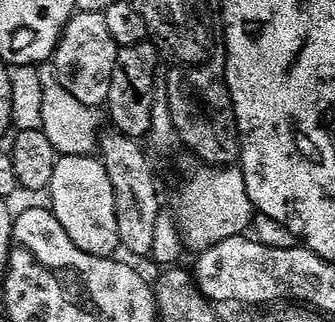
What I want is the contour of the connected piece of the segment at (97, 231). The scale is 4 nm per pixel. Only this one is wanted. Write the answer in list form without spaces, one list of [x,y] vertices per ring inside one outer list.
[[[58,155],[47,189],[48,196],[48,207],[53,209],[55,218],[59,218],[59,226],[67,230],[67,238],[71,238],[79,250],[87,250],[87,254],[96,256],[113,256],[118,251],[121,239],[115,222],[111,178],[107,178],[107,170],[96,155]]]

